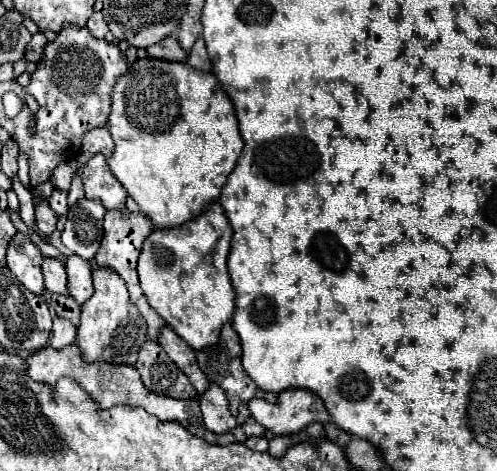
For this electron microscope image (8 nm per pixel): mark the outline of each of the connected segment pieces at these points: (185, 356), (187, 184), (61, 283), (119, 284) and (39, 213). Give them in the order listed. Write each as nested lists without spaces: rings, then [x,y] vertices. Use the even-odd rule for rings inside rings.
[[[167,326],[159,334],[157,342],[167,352],[167,356],[181,368],[181,372],[191,380],[191,384],[195,386],[197,394],[201,396],[209,388],[209,380],[203,376],[203,372],[199,372],[199,364],[195,360],[195,352]]]
[[[155,58],[137,60],[127,74],[117,80],[111,94],[109,132],[115,142],[115,150],[107,160],[109,168],[157,228],[179,226],[209,208],[209,204],[221,196],[221,188],[243,148],[235,108],[217,78],[185,62]]]
[[[55,258],[43,260],[43,276],[45,276],[45,288],[63,296],[69,296],[67,292],[67,274],[65,266]]]
[[[95,268],[93,286],[93,296],[81,306],[81,322],[77,328],[77,346],[81,348],[81,356],[85,362],[105,360],[111,364],[133,366],[137,362],[141,344],[147,340],[145,320],[129,302],[129,292],[123,284],[123,278],[115,276],[115,272],[109,272],[107,268]]]
[[[39,200],[35,204],[35,220],[37,220],[37,230],[43,236],[51,236],[55,232],[55,224],[57,224],[57,216],[51,212],[47,200]]]

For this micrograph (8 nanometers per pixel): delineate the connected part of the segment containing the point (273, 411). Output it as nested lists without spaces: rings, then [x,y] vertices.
[[[285,390],[279,394],[277,402],[271,404],[263,398],[249,402],[251,416],[275,434],[297,434],[311,426],[313,422],[331,422],[323,400],[311,390]]]

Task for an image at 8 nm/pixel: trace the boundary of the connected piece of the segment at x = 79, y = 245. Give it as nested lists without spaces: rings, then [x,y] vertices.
[[[81,198],[69,206],[63,230],[65,248],[85,260],[93,260],[103,238],[103,214],[105,208],[99,200]]]

